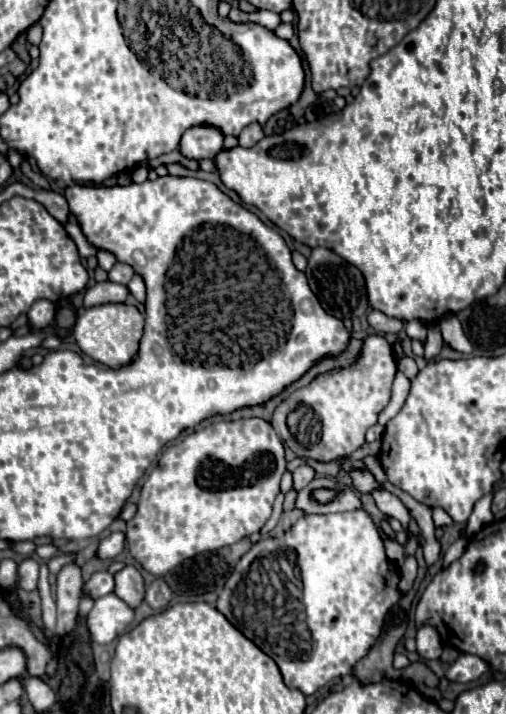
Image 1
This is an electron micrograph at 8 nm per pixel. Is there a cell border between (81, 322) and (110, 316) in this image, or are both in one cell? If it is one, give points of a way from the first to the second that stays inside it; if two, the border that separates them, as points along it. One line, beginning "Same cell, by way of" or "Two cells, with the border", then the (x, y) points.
Same cell, by way of (98, 312)

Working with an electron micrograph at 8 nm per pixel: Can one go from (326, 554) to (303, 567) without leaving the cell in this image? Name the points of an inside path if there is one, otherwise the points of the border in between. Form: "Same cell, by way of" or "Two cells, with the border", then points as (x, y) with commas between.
Same cell, by way of (315, 565)

